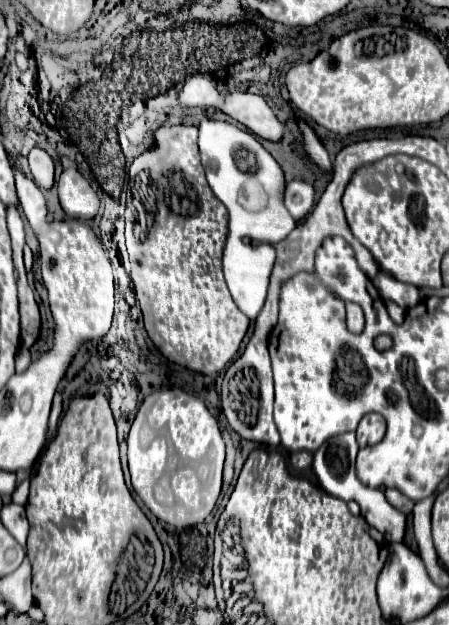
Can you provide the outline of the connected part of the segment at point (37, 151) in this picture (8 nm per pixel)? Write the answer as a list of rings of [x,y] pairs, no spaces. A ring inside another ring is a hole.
[[[32,148],[28,154],[28,164],[34,182],[40,188],[52,188],[54,184],[54,162],[42,148]]]

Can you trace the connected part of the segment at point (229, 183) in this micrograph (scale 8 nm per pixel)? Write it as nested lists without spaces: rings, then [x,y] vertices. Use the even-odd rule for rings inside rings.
[[[204,118],[200,122],[200,156],[206,170],[208,185],[216,198],[228,208],[228,238],[222,256],[224,278],[236,306],[254,322],[264,306],[268,278],[274,266],[274,244],[284,240],[296,222],[284,206],[284,172],[274,158],[234,158],[236,150],[250,150],[246,130]]]

